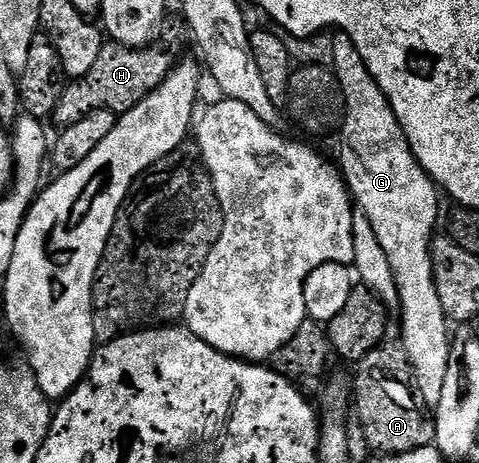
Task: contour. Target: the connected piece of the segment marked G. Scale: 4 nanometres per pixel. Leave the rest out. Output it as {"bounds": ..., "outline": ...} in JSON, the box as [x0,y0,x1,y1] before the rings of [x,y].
{"bounds":[332,32,451,407],"outline":[[[338,32],[334,36],[335,59],[332,66],[339,87],[345,100],[345,116],[339,133],[345,138],[341,141],[341,161],[339,172],[360,212],[371,219],[371,227],[379,238],[379,247],[387,254],[387,263],[391,263],[391,271],[397,284],[397,300],[401,309],[400,344],[405,346],[411,359],[413,374],[417,380],[417,390],[426,406],[436,407],[439,399],[443,399],[443,383],[447,380],[447,363],[451,355],[451,328],[443,311],[441,296],[437,290],[437,271],[433,256],[433,239],[437,225],[437,196],[439,190],[433,180],[423,171],[423,167],[415,159],[411,147],[407,143],[407,135],[403,135],[403,127],[399,127],[399,119],[395,119],[395,111],[391,111],[391,103],[387,103],[387,95],[379,91],[379,83],[371,79],[371,71],[367,71],[367,63],[363,63],[363,55],[355,51],[355,43],[346,33]]]}

